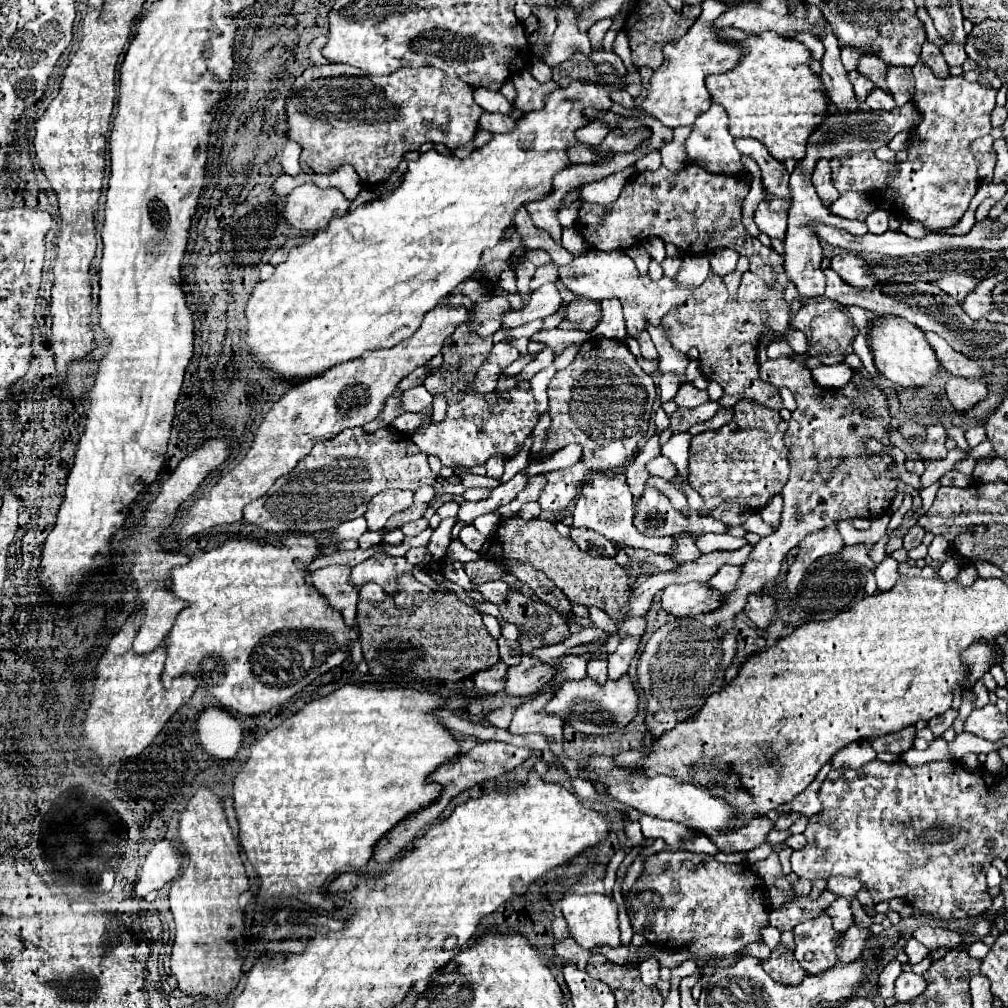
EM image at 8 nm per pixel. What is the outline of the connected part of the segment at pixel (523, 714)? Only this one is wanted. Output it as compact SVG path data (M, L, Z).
M543 688L541 692L537 692L537 696L533 696L531 700L525 700L523 704L519 704L513 712L513 724L509 726L509 732L513 734L543 734L549 742L551 742L551 750L557 754L557 758L561 760L563 748L563 732L561 732L561 718L555 718L555 714L547 714L545 706L551 700L551 694L555 694L553 688Z

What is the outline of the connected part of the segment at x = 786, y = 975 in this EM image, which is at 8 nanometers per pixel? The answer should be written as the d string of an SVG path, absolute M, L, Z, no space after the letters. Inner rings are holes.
M783 944L771 952L769 960L763 960L763 968L773 980L783 984L799 984L805 978L805 970L799 966L793 952L789 952Z

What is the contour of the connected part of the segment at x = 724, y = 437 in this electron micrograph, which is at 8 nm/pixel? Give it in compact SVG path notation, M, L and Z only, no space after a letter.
M741 400L735 404L733 420L719 430L707 430L703 434L693 436L691 450L695 450L689 456L689 484L695 490L701 490L701 498L705 500L703 514L717 508L721 502L731 500L737 504L743 504L751 508L753 512L759 512L781 488L785 486L789 478L789 458L787 448L783 444L783 434L787 430L787 422L781 420L777 410L761 408L753 400Z

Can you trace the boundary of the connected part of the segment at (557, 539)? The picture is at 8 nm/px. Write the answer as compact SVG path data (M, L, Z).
M519 516L499 522L494 540L503 548L503 555L533 566L535 570L545 572L549 580L575 604L583 604L587 608L595 606L609 614L613 620L623 620L627 614L627 602L631 598L631 574L621 568L615 558L591 556L583 552L569 536L561 536L555 530L553 522L547 520L525 521Z

